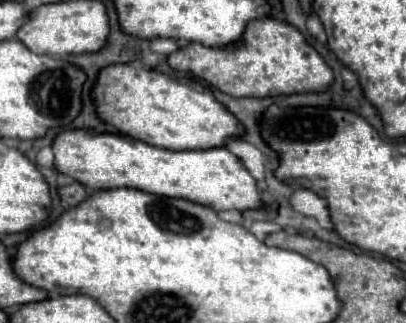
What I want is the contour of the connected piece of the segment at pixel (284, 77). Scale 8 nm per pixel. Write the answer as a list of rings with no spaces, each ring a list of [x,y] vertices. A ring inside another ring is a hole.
[[[274,18],[252,20],[248,24],[248,44],[234,44],[226,48],[208,48],[202,44],[188,44],[168,56],[168,64],[178,72],[190,72],[210,86],[230,96],[280,96],[298,92],[324,92],[334,82],[332,68],[324,62],[316,48],[312,48],[300,30]]]

